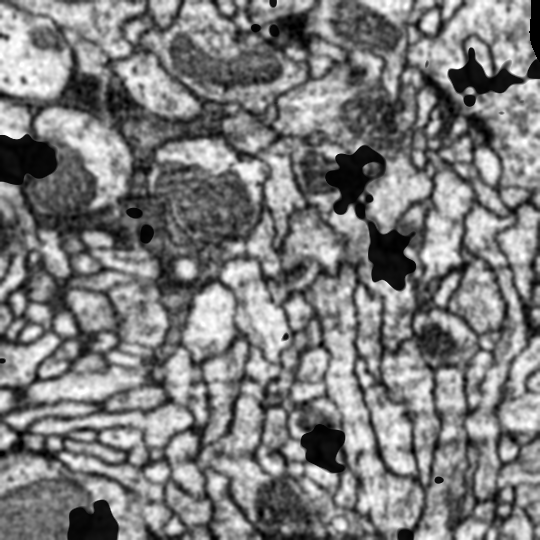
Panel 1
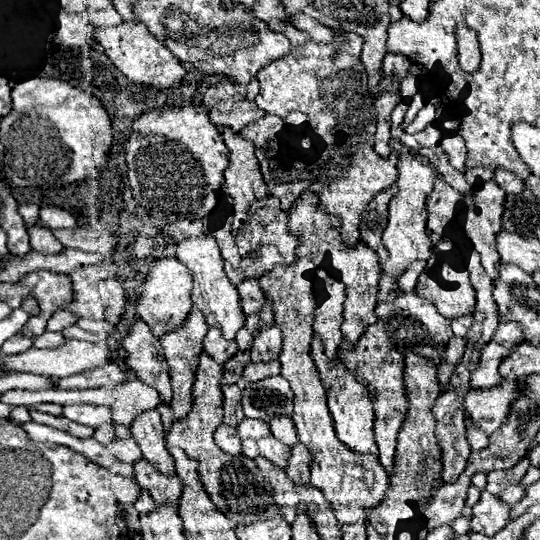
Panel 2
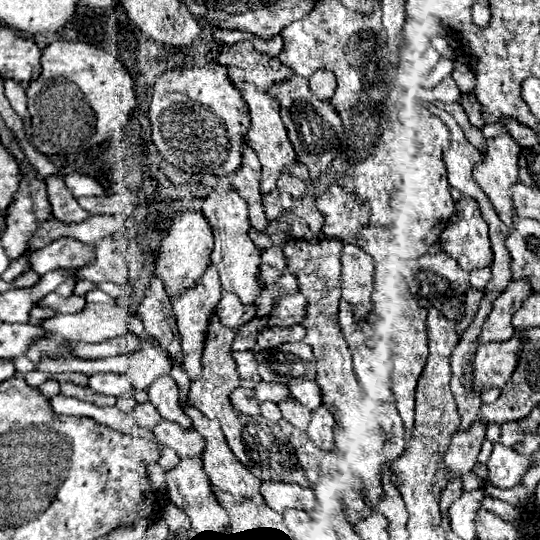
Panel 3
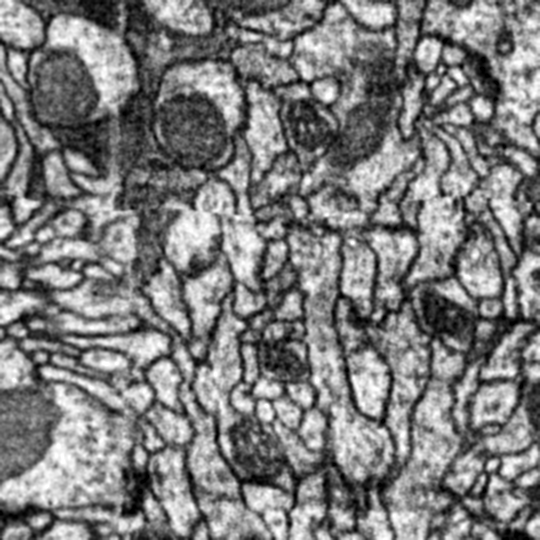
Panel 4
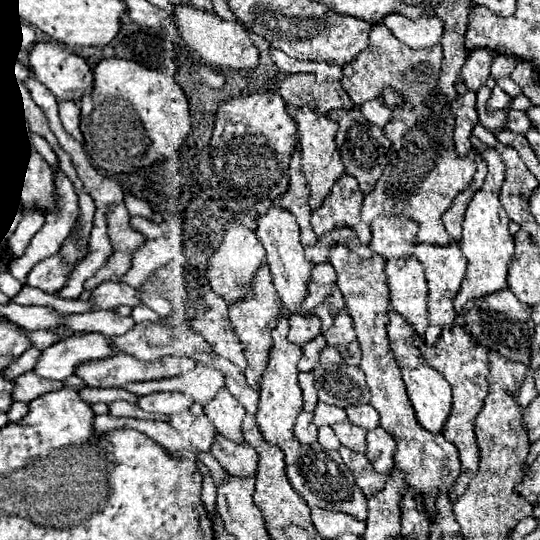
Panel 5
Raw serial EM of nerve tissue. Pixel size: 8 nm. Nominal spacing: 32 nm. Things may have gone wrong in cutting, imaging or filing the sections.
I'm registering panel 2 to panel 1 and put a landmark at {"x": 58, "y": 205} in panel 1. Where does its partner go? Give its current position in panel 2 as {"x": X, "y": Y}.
{"x": 36, "y": 178}

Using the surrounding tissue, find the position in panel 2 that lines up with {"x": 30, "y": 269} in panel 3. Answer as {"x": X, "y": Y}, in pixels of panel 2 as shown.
{"x": 1, "y": 303}

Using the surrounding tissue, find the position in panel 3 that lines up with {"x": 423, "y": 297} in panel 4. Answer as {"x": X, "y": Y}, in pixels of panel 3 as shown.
{"x": 419, "y": 276}

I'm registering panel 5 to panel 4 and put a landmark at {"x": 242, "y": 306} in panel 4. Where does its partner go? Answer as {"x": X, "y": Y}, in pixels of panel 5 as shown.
{"x": 296, "y": 336}

